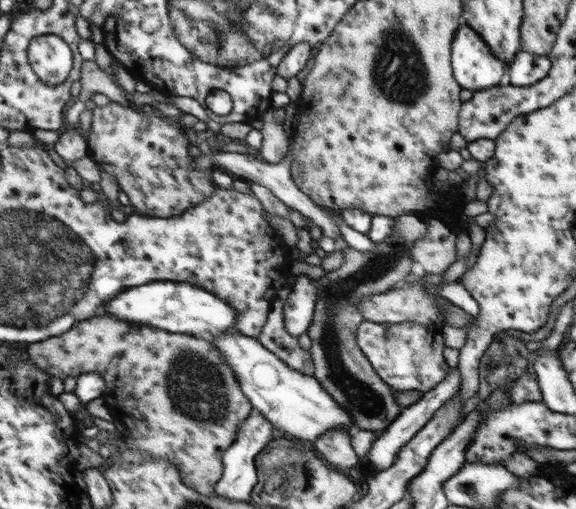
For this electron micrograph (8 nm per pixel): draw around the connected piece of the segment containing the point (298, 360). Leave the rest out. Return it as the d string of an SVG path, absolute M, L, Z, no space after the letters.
M275 300L273 309L268 315L268 323L263 332L257 336L259 341L268 347L273 354L280 357L281 361L303 374L313 372L313 358L310 350L300 346L300 338L287 332L284 322L284 304Z

